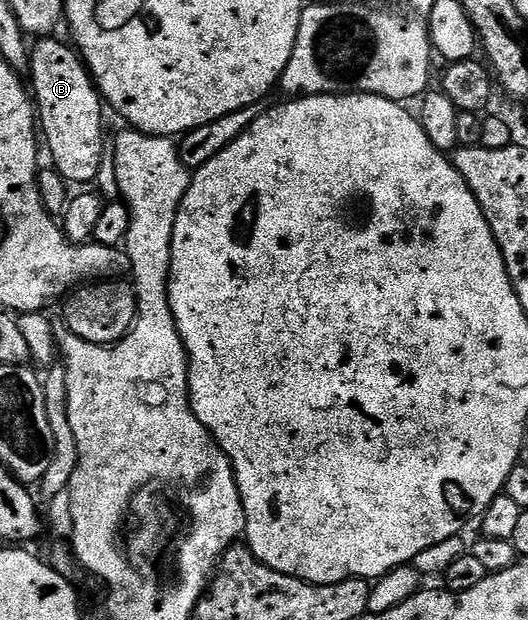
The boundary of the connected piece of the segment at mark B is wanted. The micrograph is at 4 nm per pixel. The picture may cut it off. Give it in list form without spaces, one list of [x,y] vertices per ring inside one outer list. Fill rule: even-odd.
[[[58,37],[39,38],[30,48],[28,83],[32,88],[40,135],[54,162],[51,163],[53,170],[59,171],[70,185],[92,182],[102,171],[104,100],[81,55],[73,46],[65,47]]]

